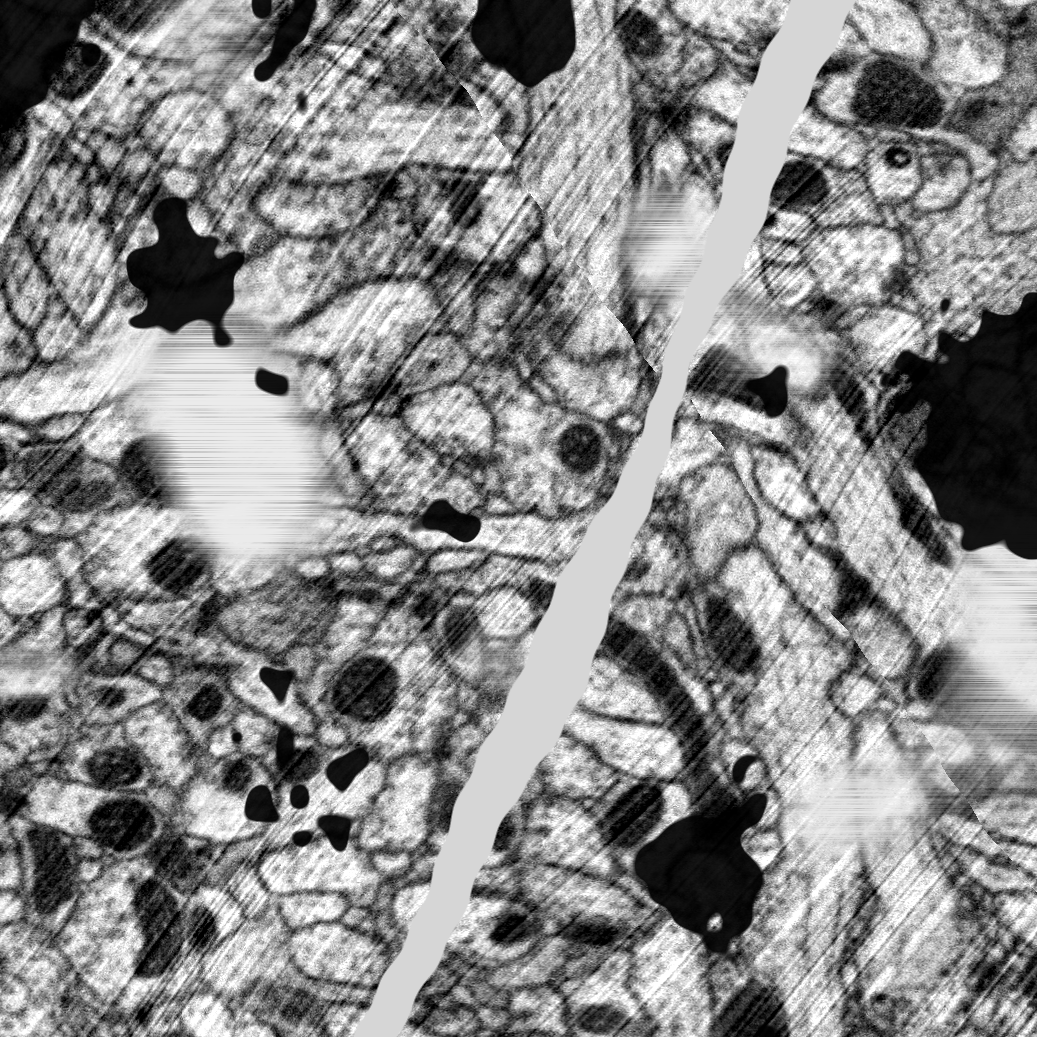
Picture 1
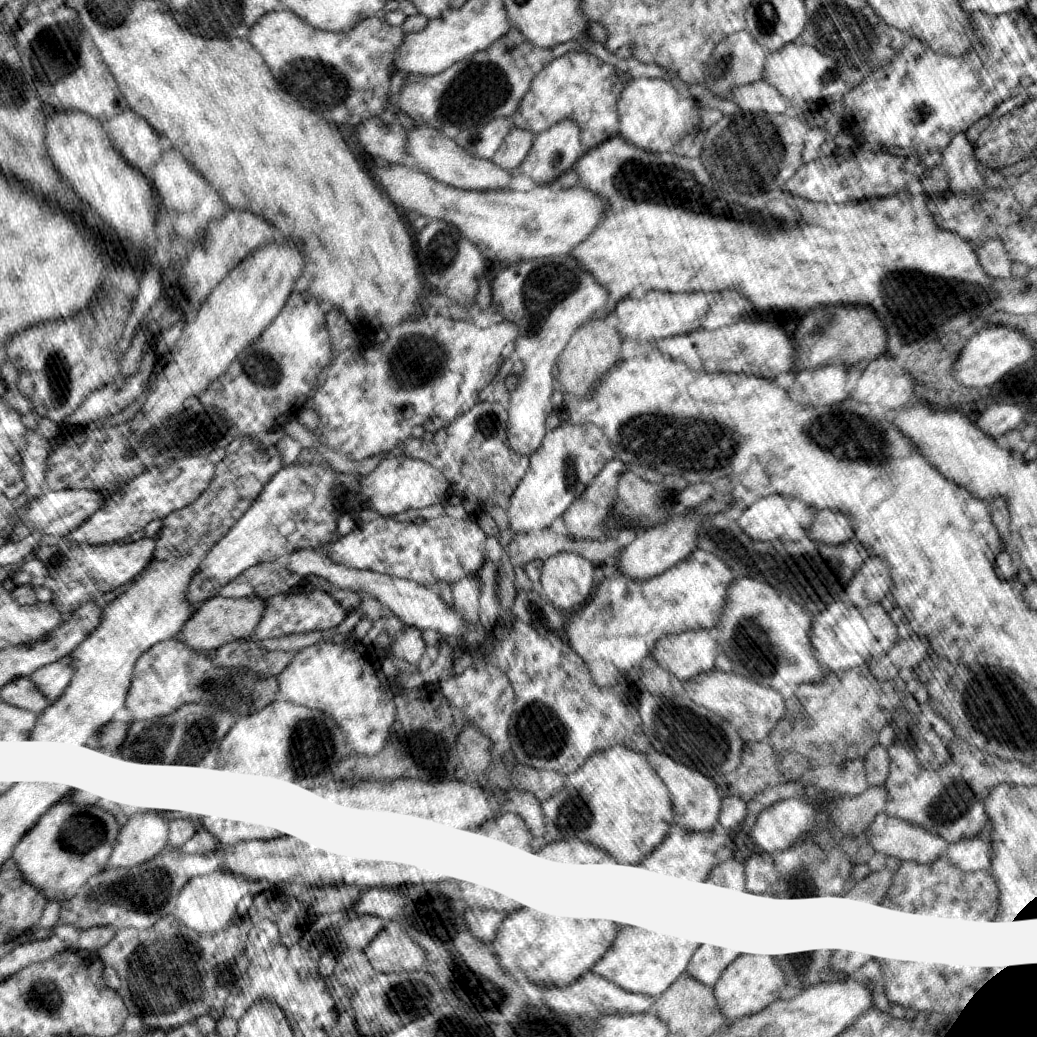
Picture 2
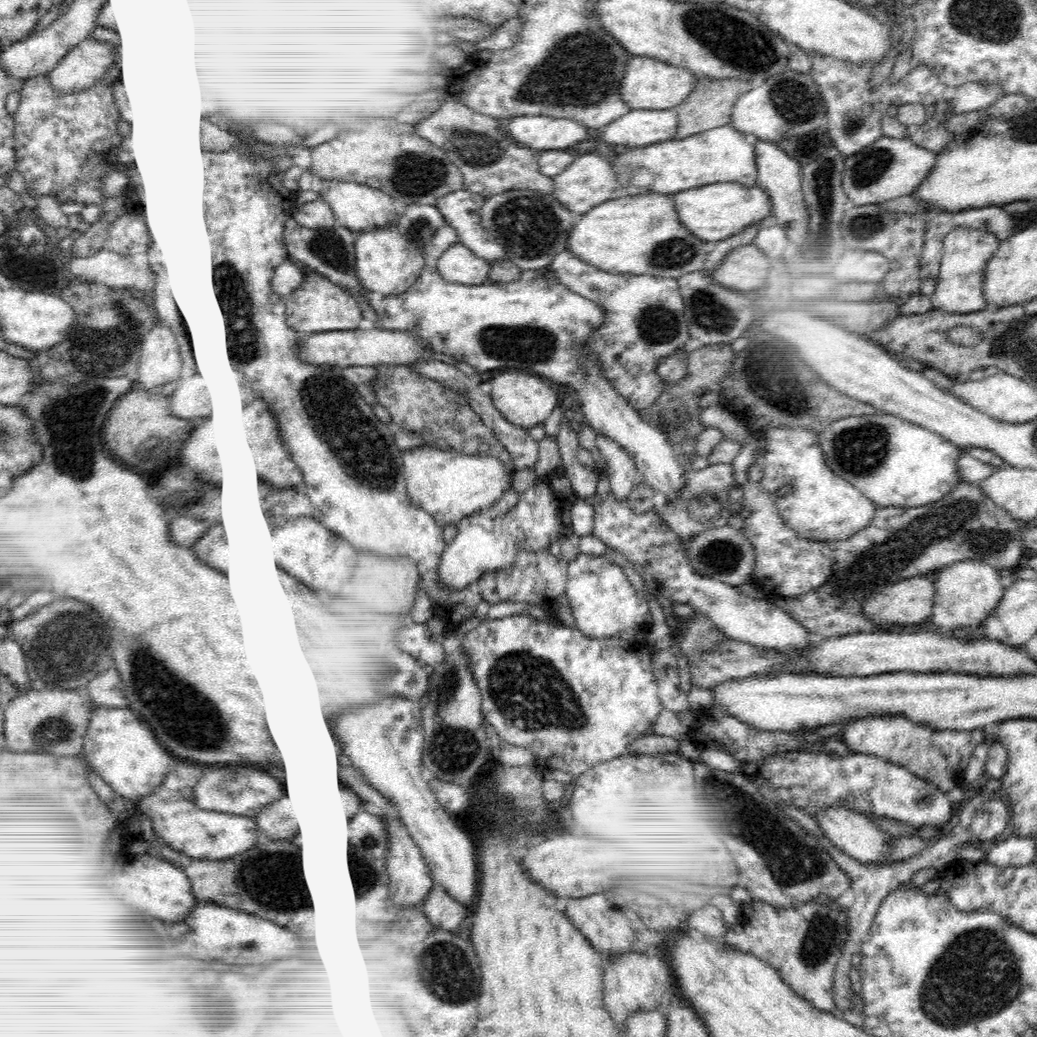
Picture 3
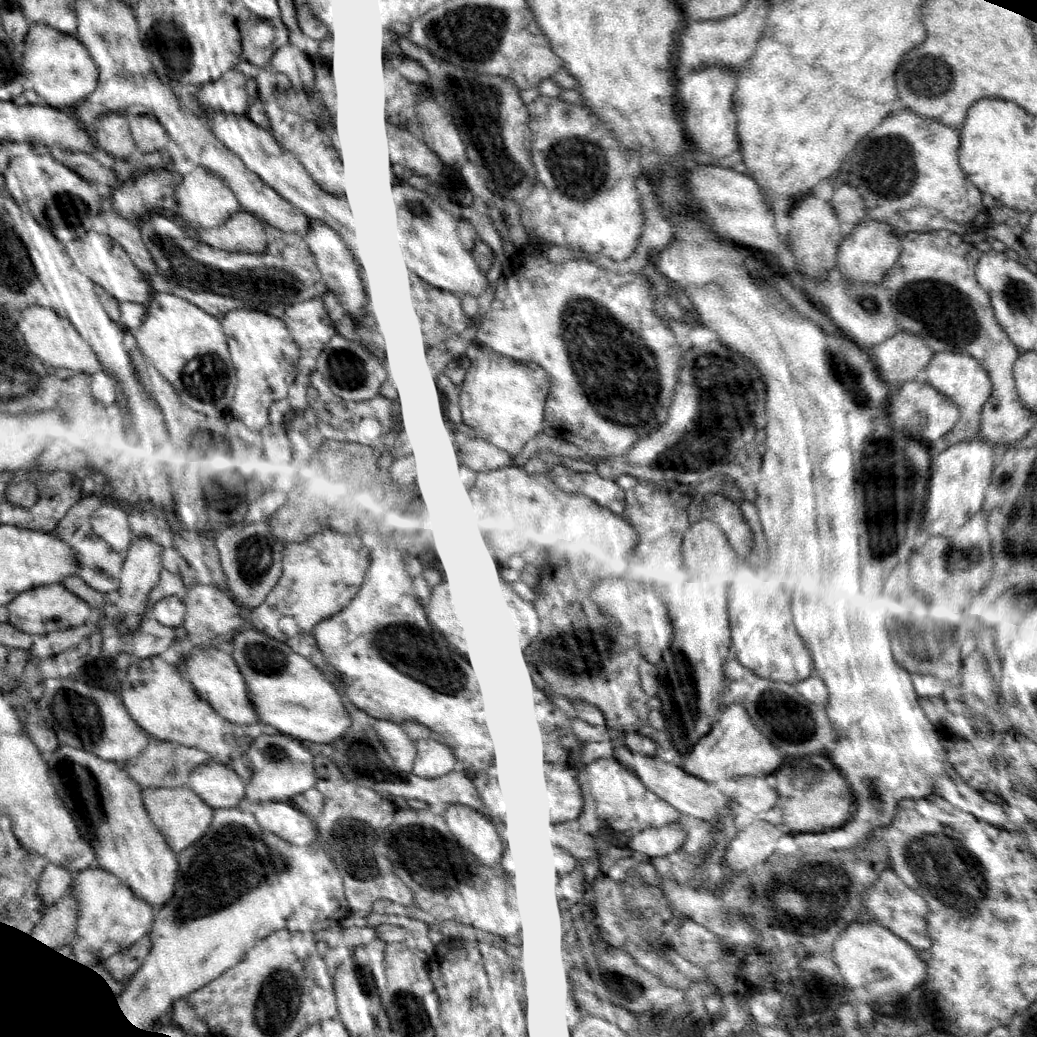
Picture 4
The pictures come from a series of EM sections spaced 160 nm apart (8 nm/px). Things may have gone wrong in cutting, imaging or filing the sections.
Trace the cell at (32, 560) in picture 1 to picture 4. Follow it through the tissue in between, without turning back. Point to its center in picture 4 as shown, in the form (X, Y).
(51, 337)

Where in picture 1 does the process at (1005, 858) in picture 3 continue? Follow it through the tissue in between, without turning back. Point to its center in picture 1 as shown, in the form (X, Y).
(44, 110)

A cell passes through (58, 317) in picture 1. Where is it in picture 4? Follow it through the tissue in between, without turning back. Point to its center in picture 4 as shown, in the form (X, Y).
(149, 134)

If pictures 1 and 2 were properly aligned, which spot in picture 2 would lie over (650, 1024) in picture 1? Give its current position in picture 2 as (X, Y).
(955, 793)

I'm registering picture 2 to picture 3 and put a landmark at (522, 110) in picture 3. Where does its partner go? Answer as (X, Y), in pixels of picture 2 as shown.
(801, 837)

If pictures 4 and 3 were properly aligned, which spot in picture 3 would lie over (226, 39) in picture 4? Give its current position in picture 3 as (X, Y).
(1019, 791)

